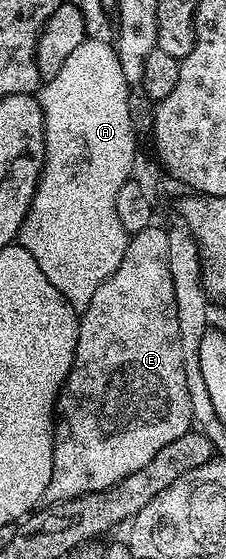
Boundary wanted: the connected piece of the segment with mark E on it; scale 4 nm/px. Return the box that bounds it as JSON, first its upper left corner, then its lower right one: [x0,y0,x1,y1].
[45,224,193,503]

